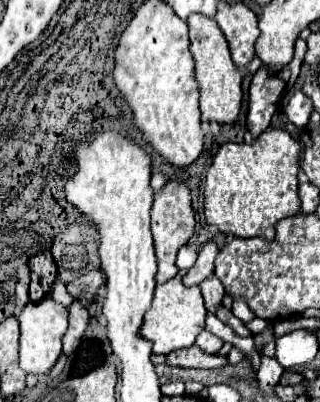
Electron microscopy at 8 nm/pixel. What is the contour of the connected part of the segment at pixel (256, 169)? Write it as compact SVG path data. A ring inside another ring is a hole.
M266 129L252 143L226 143L216 153L204 187L204 217L208 225L216 225L222 233L230 233L234 237L264 237L268 241L274 239L274 225L290 215L300 211L298 197L298 171L300 171L300 143L284 129Z

